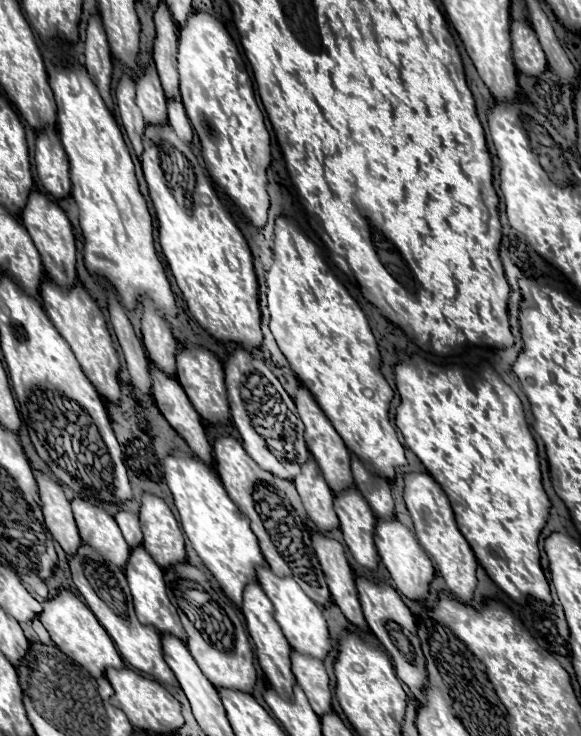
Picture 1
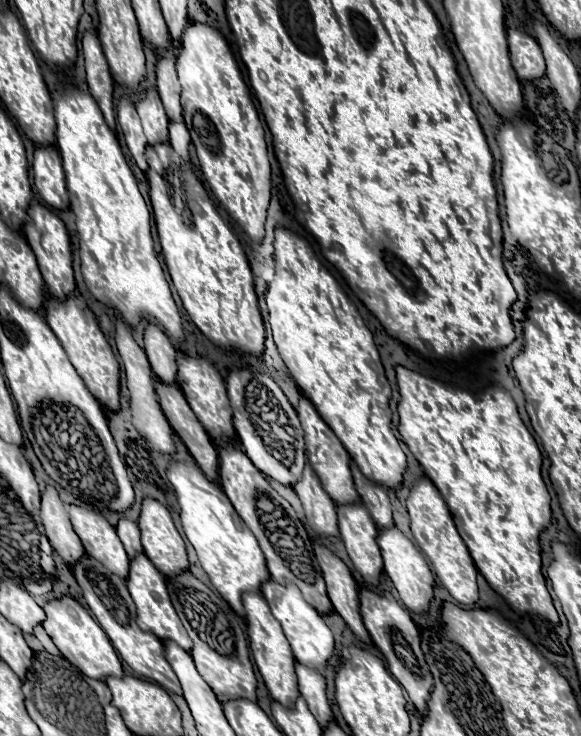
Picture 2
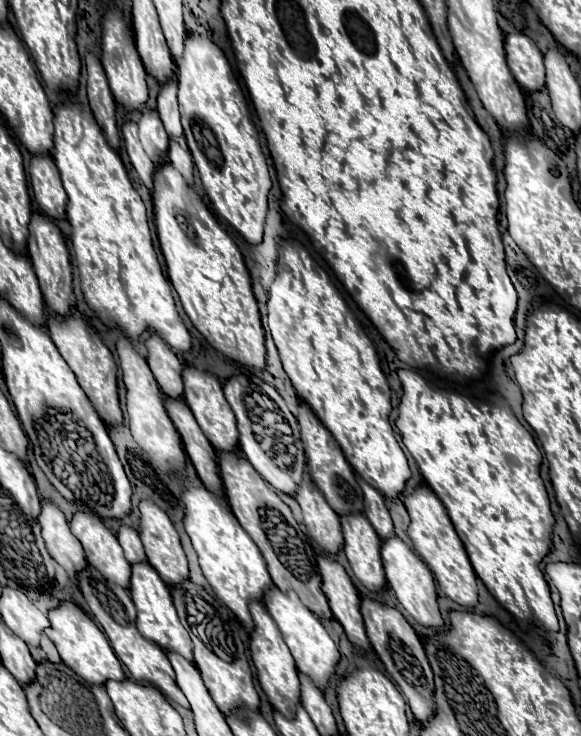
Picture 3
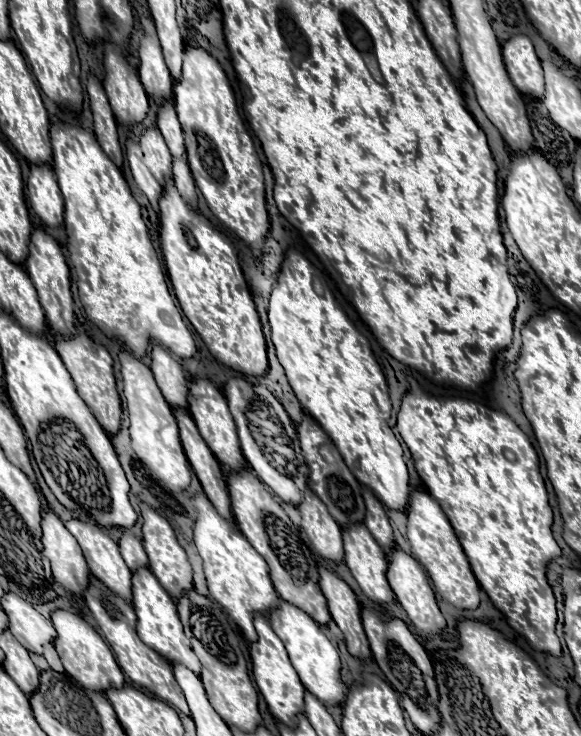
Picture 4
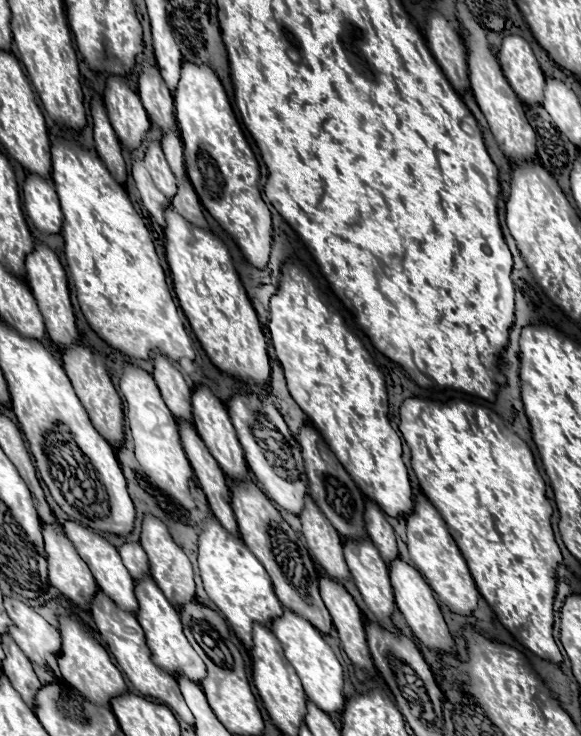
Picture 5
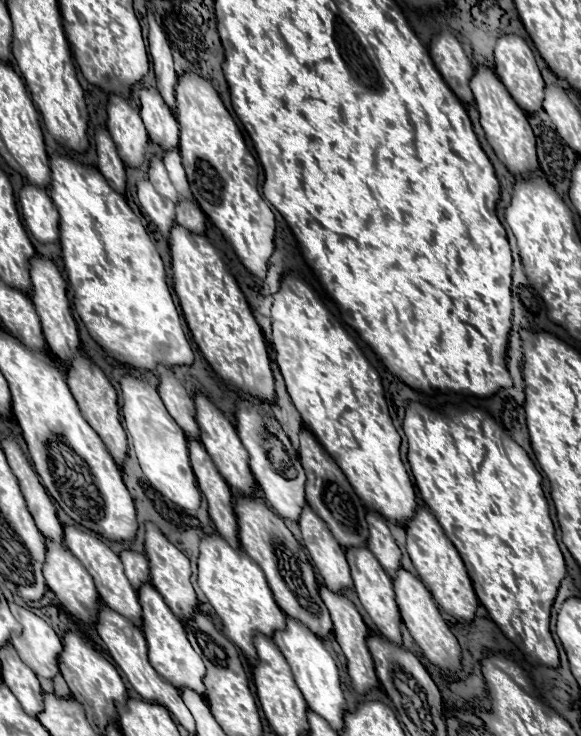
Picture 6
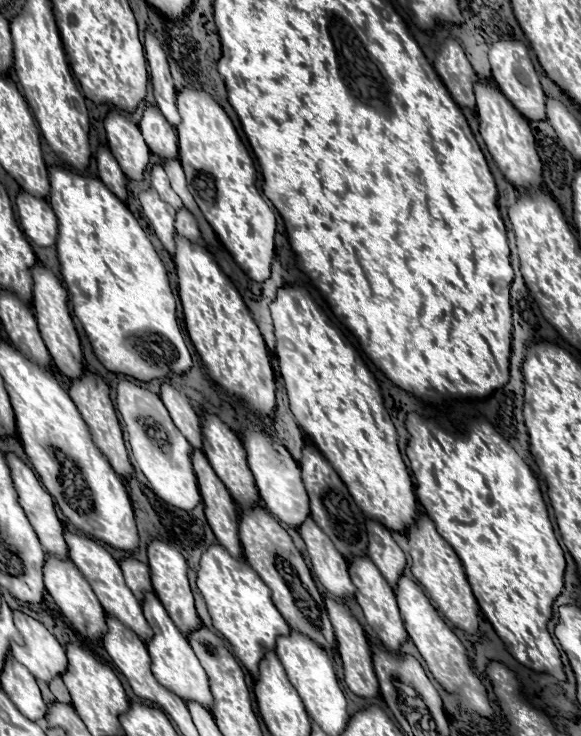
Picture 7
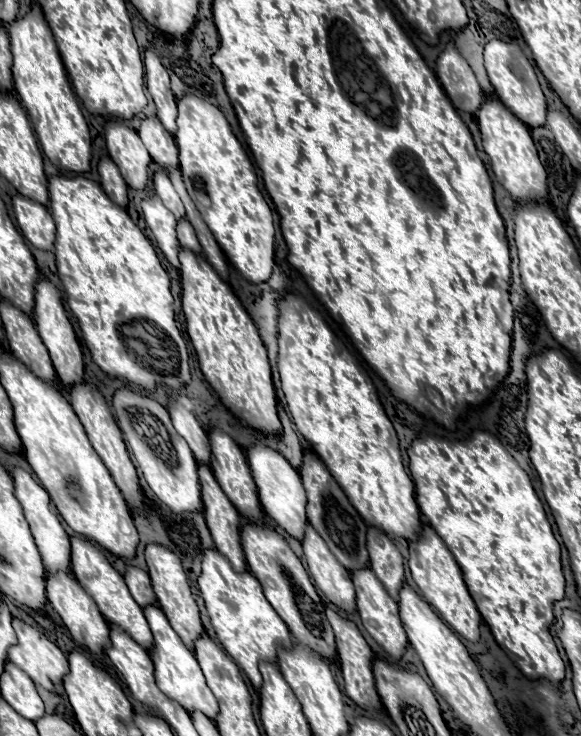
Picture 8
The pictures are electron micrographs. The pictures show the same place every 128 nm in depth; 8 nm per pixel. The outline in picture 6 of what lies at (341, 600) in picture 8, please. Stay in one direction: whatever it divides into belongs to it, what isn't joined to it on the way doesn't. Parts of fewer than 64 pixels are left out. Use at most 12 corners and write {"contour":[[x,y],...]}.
{"contour":[[304,506],[304,546],[332,592],[350,588],[348,562],[326,522]]}

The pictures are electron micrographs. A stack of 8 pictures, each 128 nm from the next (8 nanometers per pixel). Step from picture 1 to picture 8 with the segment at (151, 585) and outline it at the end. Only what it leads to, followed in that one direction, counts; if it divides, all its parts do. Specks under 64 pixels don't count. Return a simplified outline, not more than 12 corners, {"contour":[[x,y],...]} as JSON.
{"contour":[[158,606],[144,614],[158,688],[188,712],[216,718],[218,702],[194,652]]}

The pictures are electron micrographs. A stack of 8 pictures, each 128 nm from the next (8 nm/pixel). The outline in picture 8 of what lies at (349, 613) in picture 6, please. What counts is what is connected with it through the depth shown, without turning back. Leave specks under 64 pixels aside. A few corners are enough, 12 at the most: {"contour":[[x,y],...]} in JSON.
{"contour":[[326,608],[336,634],[346,694],[382,708],[374,652],[354,622]]}

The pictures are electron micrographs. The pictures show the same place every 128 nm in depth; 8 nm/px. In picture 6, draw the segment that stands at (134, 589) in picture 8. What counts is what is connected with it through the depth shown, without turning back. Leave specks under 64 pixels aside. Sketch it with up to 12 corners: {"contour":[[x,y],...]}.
{"contour":[[122,550],[120,558],[134,588],[150,580],[148,560],[134,550]]}

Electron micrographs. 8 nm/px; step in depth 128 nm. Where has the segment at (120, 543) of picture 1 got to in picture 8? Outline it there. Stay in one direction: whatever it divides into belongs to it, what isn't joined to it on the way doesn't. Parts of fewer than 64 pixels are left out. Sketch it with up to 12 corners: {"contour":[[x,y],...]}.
{"contour":[[70,538],[72,572],[108,622],[152,646],[124,578],[88,540]]}

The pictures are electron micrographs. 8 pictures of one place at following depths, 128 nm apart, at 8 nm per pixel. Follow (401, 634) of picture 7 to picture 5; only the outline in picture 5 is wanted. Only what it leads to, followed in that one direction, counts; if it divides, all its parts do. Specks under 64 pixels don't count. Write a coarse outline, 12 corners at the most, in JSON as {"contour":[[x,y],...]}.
{"contour":[[344,540],[344,556],[364,602],[396,630],[388,564],[370,540]]}

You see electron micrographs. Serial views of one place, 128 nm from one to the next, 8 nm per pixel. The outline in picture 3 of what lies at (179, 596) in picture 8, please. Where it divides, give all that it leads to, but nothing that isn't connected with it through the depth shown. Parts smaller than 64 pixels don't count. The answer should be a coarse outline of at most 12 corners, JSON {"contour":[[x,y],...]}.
{"contour":[[140,502],[140,538],[166,584],[188,580],[188,560],[168,514]]}

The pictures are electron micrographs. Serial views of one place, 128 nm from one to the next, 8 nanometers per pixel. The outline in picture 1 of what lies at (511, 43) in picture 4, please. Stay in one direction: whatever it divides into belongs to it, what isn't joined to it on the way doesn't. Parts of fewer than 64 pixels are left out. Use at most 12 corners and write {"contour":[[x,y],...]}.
{"contour":[[512,20],[518,72],[538,76],[548,62],[526,22]]}

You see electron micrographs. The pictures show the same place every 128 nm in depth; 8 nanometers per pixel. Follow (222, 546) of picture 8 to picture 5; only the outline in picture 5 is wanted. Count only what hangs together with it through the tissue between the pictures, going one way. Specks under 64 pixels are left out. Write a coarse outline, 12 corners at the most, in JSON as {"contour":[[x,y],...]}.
{"contour":[[182,418],[184,452],[214,516],[230,534],[238,524],[218,462]]}

